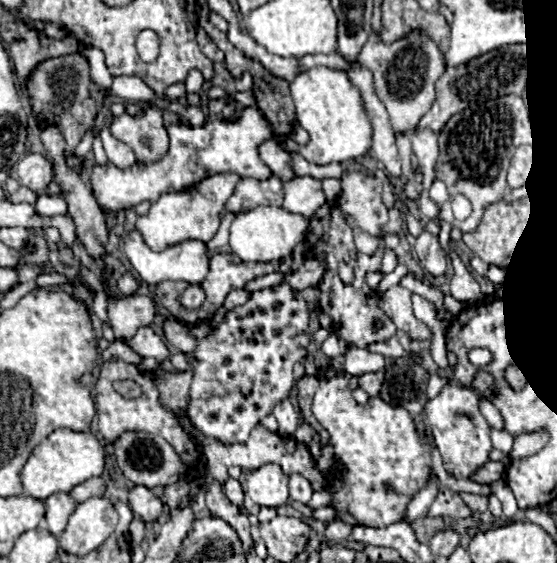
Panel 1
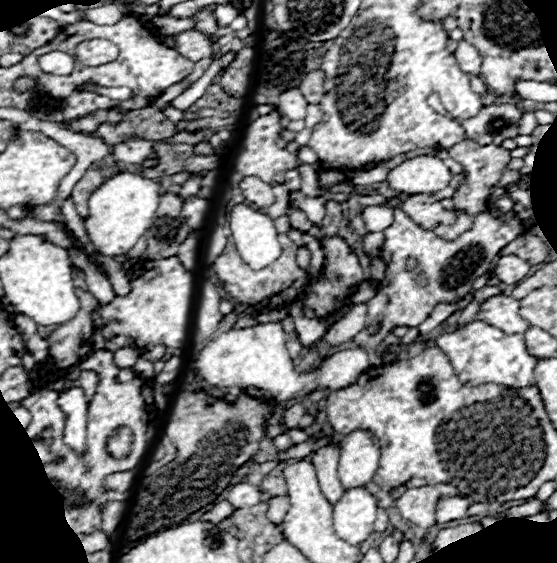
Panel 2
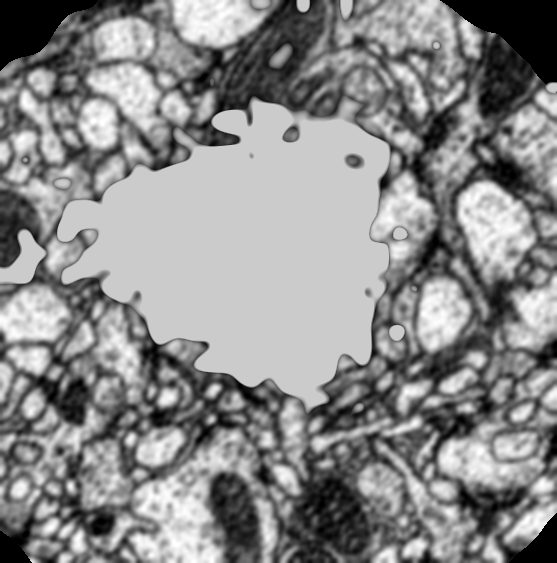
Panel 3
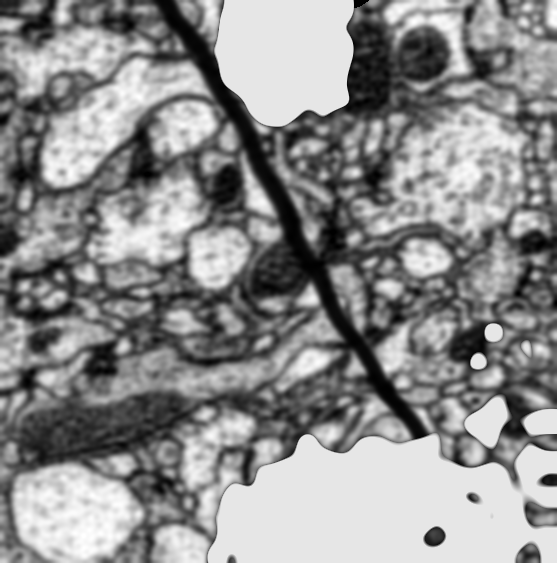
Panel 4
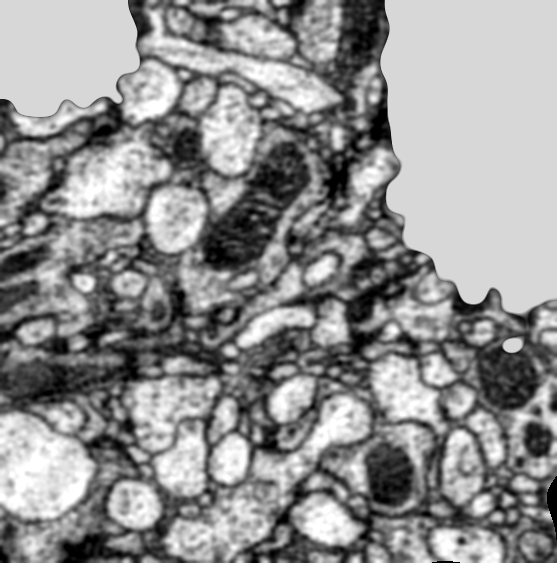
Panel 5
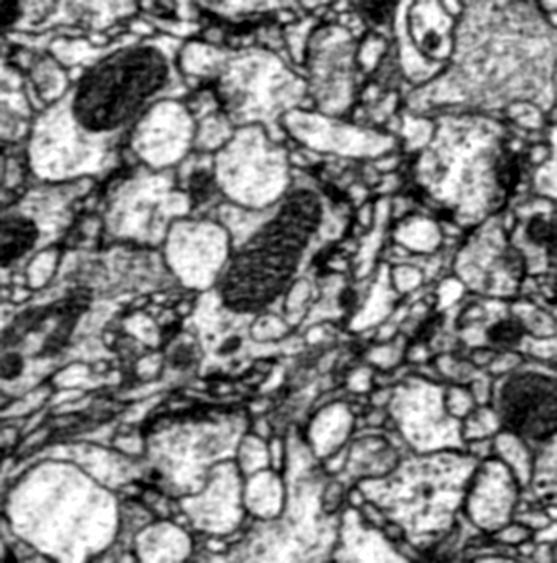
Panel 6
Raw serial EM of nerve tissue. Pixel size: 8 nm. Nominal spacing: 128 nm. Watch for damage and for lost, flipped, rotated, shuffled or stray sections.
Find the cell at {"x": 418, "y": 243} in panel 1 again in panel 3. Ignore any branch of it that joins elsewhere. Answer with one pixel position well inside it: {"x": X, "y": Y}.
{"x": 380, "y": 487}

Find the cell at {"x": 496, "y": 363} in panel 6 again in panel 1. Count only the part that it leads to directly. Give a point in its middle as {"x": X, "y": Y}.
{"x": 141, "y": 499}

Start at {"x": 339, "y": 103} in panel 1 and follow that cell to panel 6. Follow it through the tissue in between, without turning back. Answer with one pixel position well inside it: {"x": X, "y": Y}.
{"x": 164, "y": 136}

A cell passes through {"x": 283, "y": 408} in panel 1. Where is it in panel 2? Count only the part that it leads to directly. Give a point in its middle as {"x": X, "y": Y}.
{"x": 378, "y": 218}

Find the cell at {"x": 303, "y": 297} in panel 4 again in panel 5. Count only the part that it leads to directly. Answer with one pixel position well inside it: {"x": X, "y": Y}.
{"x": 312, "y": 216}

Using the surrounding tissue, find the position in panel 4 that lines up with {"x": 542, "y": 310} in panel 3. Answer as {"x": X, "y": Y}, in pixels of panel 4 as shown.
{"x": 102, "y": 59}

